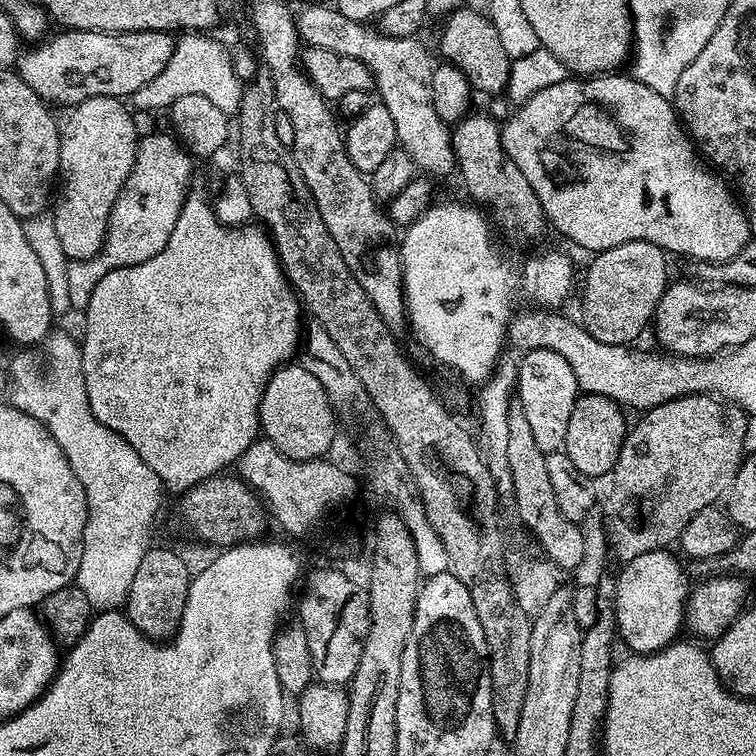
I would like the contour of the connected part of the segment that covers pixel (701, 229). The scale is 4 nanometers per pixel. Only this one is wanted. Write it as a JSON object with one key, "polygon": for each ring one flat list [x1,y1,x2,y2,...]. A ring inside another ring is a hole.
{"polygon":[[597,74,591,78,569,78,554,86,546,86,546,90,538,90,538,94,534,94,524,104,519,105,503,121,500,129,502,146,510,162,514,162,514,166,522,170,526,182,534,186,534,194,538,194,538,202,547,213,547,223,551,227,553,224,570,243,585,248,588,254,605,252,614,246,622,246,622,242,645,240,654,242,673,257,689,256,692,262,701,260,723,262,734,258,734,254,738,254,738,250,742,250,742,246,746,246,750,239,748,217,745,216,737,197,730,191,729,185,698,155,698,149,692,143,692,137,688,135,680,117,676,115,673,101,662,94,654,94,650,86,633,80,631,75,620,75]]}

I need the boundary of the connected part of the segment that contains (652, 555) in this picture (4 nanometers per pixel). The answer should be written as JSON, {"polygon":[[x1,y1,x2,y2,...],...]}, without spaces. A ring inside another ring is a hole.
{"polygon":[[659,548,627,561,615,577,616,627,619,639,632,654,660,652,677,639,684,624,684,606,690,583,684,577,684,568,671,556,671,551]]}

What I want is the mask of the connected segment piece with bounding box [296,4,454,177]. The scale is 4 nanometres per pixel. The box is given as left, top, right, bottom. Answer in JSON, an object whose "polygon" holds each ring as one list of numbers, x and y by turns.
{"polygon":[[312,4,309,8,299,9,296,12,296,26,301,41,307,47,322,46,322,50,334,50,334,54,358,58,372,71,375,95,379,103,390,110,390,118,394,118,396,143,406,150,406,154,410,154,421,173,436,177,443,172,453,171,452,133,446,121,438,118,438,110,434,110,434,60,428,57,420,38,388,36,367,23,346,18,346,14,342,14,335,6,328,5,327,8,324,4]]}

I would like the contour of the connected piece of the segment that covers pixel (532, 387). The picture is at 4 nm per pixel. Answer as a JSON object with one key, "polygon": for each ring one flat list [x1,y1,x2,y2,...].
{"polygon":[[530,350,519,357,518,363,520,369,515,391,526,414,526,422,545,454,559,452,564,447,566,426,570,423,570,413,580,392,574,370,570,370,570,362,566,362,562,354,554,354,554,350]]}

